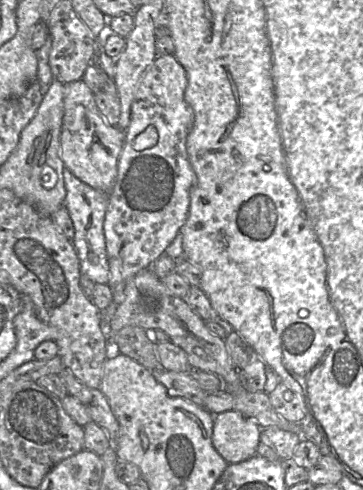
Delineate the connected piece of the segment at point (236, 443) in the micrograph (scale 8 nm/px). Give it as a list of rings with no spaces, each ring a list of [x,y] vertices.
[[[236,410],[213,415],[212,443],[228,464],[256,455],[261,427],[253,419]]]

